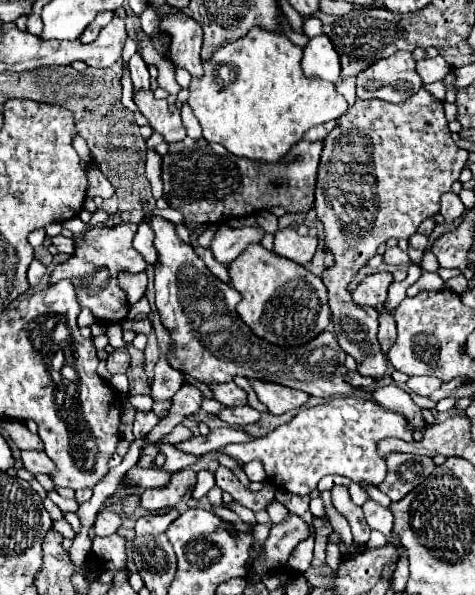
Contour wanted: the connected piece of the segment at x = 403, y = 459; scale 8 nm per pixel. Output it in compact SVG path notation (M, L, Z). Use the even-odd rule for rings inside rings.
M392 451L386 457L386 465L388 465L386 479L378 485L378 489L386 493L392 501L404 499L404 495L418 487L418 483L422 483L436 467L430 457L400 451Z

